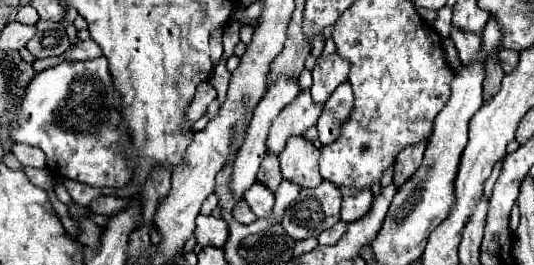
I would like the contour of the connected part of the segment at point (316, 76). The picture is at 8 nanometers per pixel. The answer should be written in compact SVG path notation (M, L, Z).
M337 53L321 55L313 69L313 85L311 85L313 101L325 103L329 95L335 91L335 87L347 81L347 75L349 75L349 63L345 59L341 59Z

